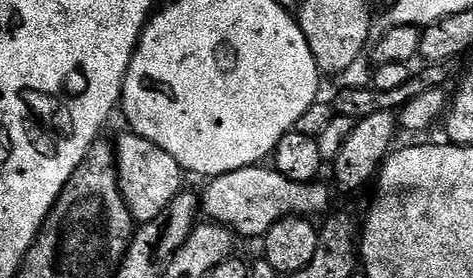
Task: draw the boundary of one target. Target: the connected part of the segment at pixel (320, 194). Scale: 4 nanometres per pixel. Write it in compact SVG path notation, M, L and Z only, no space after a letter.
M254 166L252 168L244 168L243 170L235 170L222 176L214 176L206 184L209 185L205 188L205 196L203 192L204 215L206 212L206 214L209 215L206 217L208 217L210 221L225 225L226 228L236 233L238 237L264 237L265 233L271 230L271 226L275 226L283 219L301 218L306 214L313 214L309 212L319 211L321 208L321 200L325 200L329 196L328 190L321 185L321 182L311 184L291 182L287 178L283 178L283 174L279 174L269 166Z

